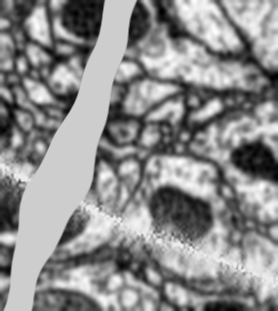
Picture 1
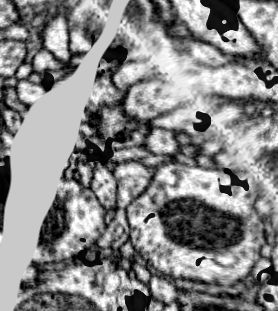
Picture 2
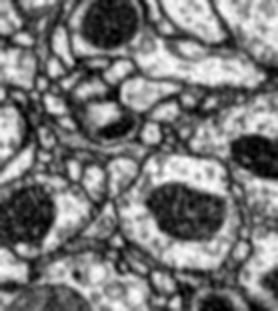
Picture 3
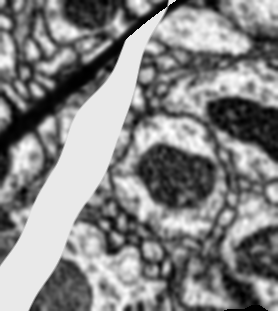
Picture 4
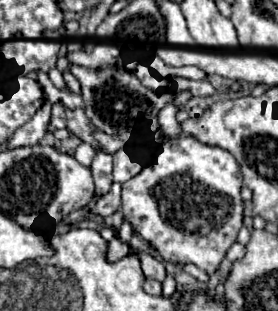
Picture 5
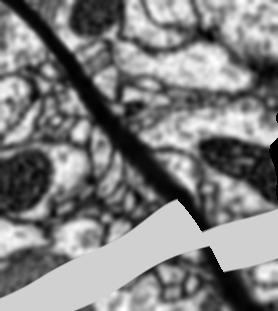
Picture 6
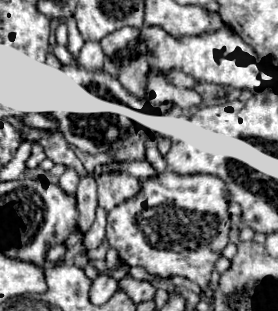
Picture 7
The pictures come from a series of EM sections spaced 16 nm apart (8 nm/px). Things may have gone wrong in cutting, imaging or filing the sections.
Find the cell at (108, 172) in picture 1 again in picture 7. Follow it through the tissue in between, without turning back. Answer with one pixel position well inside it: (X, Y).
(87, 203)

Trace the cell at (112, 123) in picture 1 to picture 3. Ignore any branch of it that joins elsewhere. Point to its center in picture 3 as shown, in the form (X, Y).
(106, 122)

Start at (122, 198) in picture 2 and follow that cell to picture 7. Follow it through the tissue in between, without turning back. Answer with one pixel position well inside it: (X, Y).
(110, 191)

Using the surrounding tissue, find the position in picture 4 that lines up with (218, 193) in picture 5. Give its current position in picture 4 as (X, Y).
(196, 158)

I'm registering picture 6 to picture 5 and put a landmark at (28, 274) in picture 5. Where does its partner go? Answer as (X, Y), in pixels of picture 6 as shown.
(24, 263)

